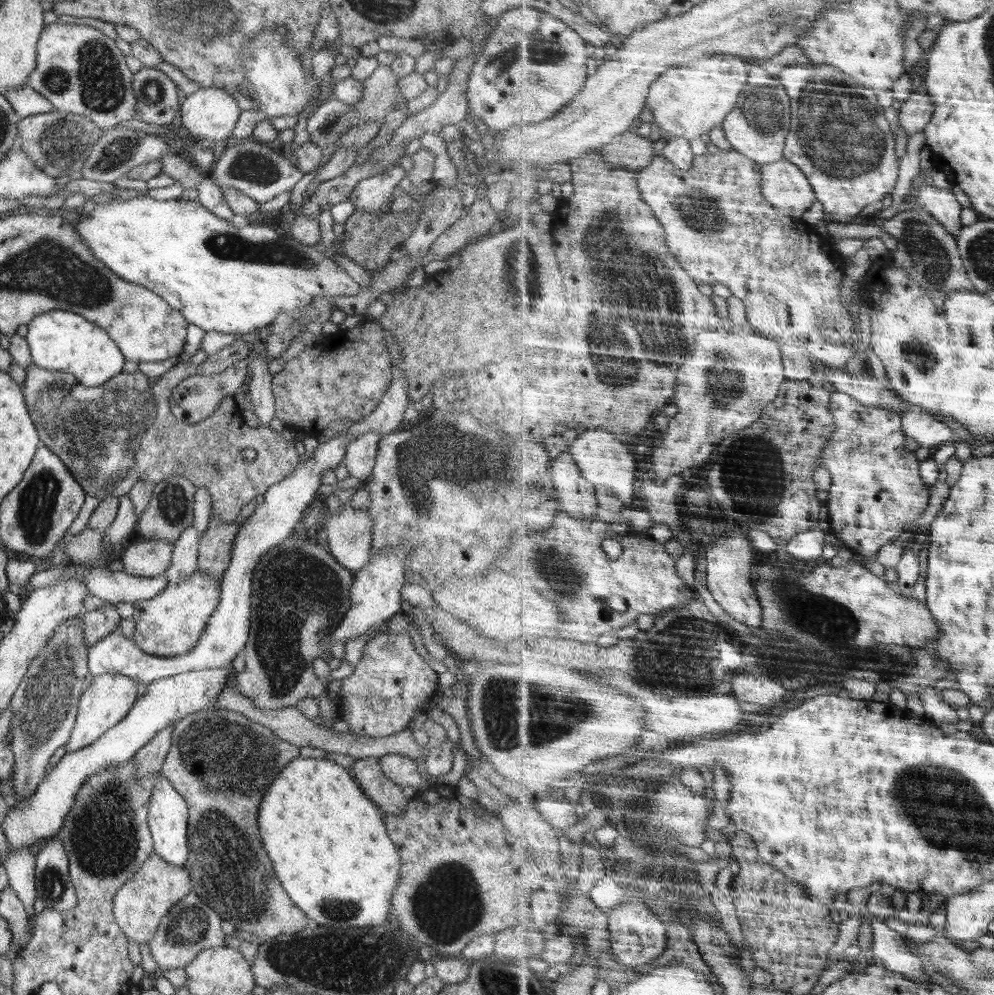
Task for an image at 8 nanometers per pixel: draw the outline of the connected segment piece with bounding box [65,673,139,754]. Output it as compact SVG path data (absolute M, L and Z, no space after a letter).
M103 674L102 676L94 676L89 687L84 690L80 700L78 700L78 709L76 723L72 729L69 741L66 745L66 752L78 752L86 746L96 742L112 726L116 726L120 720L124 720L124 716L128 714L130 708L136 702L138 694L138 680L132 680L128 676L122 674Z

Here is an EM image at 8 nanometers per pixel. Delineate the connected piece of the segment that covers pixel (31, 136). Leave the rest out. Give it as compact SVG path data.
M54 110L44 114L24 117L18 123L18 147L42 172L54 178L78 172L92 152L94 143L102 137L103 130L86 116Z

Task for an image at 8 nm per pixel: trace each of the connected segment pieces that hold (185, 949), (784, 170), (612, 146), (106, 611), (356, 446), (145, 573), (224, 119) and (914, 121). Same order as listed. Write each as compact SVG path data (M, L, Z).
M192 890L180 900L179 904L172 906L168 915L164 916L158 924L154 938L148 942L153 959L158 966L158 972L174 968L185 968L194 960L194 957L204 949L225 946L225 934L222 931L222 919L206 902L200 899Z
M790 159L762 163L762 188L775 208L795 219L802 216L819 201L808 175Z
M635 130L626 131L617 139L602 148L606 161L612 161L616 167L628 167L636 171L650 166L654 158L662 152L654 150L654 141L650 137L641 136Z
M104 601L104 607L96 610L85 611L84 619L84 641L86 647L92 646L99 639L106 637L116 631L121 621L116 603Z
M368 432L346 444L343 462L346 464L350 476L356 477L362 482L370 478L375 464L374 460L378 454L378 444L381 441L381 434Z
M160 538L145 539L126 545L120 562L122 571L131 576L153 578L165 574L172 562L173 544Z
M201 88L198 92L187 96L186 100L180 104L180 118L187 134L192 137L200 138L208 143L214 142L219 146L227 143L233 138L233 130L238 122L240 112L236 100L220 88Z
M922 83L918 91L912 93L902 105L898 116L902 129L908 136L915 132L925 132L937 110L935 98L930 95L926 84Z

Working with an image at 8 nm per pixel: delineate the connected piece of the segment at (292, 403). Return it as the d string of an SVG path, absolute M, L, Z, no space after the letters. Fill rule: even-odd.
M368 319L352 329L328 332L312 348L307 347L299 356L288 361L271 380L276 399L276 418L284 422L286 428L298 431L303 436L318 438L323 429L337 419L342 421L348 418L348 422L358 423L370 415L393 382L389 350L383 334L380 324Z

